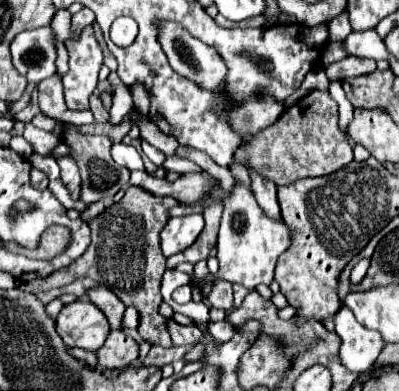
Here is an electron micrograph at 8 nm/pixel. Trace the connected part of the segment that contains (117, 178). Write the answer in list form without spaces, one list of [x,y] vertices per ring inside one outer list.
[[[69,125],[69,131],[67,131],[63,141],[73,149],[71,155],[77,159],[77,165],[81,169],[81,179],[83,179],[83,183],[81,183],[81,201],[83,203],[91,205],[95,201],[111,201],[113,195],[129,183],[129,169],[117,165],[111,159],[111,153],[109,153],[111,141],[109,141],[109,137],[105,137],[105,135],[81,135],[75,125]]]

